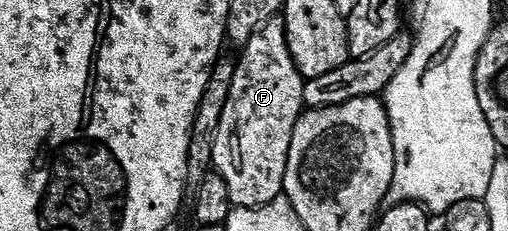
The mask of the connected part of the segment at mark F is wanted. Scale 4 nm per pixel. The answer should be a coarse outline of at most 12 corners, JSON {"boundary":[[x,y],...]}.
{"boundary":[[282,22],[235,59],[211,166],[236,207],[280,198],[303,105]]}

